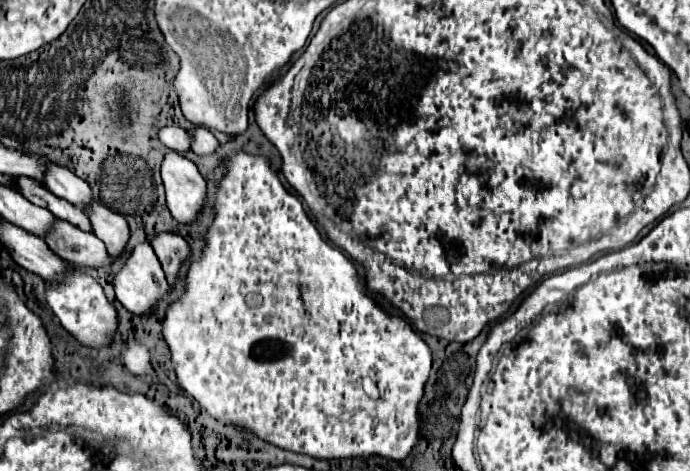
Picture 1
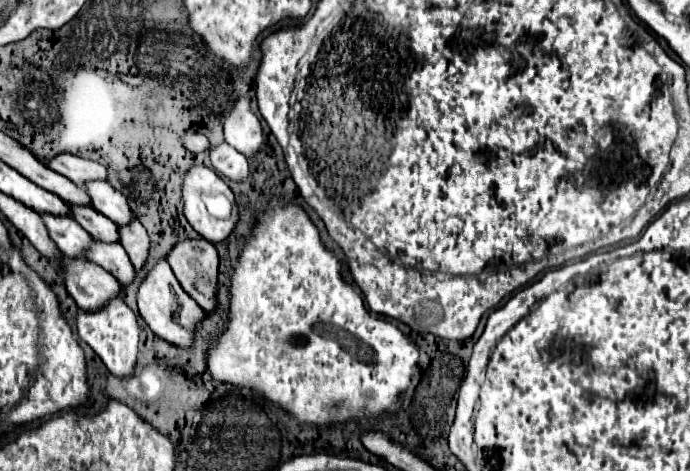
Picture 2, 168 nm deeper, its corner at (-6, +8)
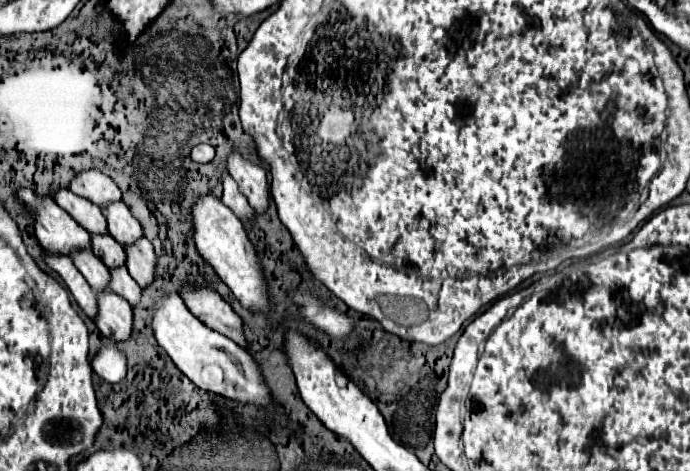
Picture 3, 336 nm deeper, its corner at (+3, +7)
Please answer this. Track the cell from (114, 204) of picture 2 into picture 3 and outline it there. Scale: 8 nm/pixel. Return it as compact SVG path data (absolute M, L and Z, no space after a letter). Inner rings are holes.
M123 201L109 203L103 211L105 211L107 223L109 223L109 233L119 245L127 247L143 237L141 223L131 215L129 207Z

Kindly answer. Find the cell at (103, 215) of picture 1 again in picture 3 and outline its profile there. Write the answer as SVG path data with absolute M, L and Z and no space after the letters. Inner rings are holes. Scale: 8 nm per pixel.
M139 239L135 245L125 247L127 251L127 269L129 275L139 283L141 289L149 287L155 279L155 265L157 265L157 255L153 251L153 245L149 239Z

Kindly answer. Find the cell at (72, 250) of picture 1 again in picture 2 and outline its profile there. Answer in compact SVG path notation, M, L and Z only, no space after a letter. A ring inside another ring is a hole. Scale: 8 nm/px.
M92 238L90 246L86 248L86 258L108 270L122 284L130 284L134 280L134 266L118 242L102 242Z

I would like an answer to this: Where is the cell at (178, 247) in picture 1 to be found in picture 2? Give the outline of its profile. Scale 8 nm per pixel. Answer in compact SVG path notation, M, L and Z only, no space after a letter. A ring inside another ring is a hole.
M180 240L168 254L168 264L176 274L184 292L188 292L200 308L212 312L216 306L216 276L218 276L218 252L204 240Z

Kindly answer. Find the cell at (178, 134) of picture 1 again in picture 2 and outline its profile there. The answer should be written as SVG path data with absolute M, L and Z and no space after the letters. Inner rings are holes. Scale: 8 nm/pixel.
M186 132L186 134L182 136L182 144L184 144L190 152L194 152L194 154L204 152L204 150L208 150L208 146L210 146L208 138L206 138L204 134L200 134L200 132Z

